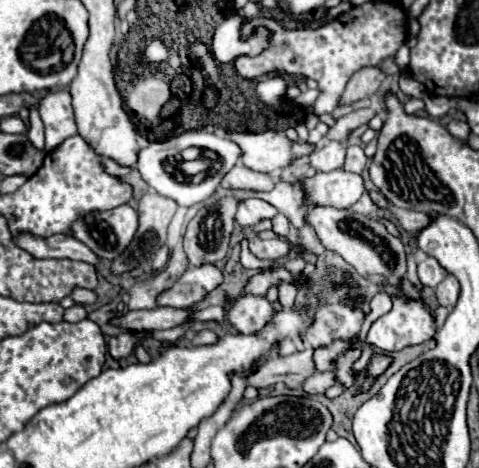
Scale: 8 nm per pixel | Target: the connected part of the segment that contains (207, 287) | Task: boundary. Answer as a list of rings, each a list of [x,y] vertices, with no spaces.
[[[214,264],[188,268],[178,282],[158,298],[158,306],[190,308],[204,300],[216,286],[222,284],[222,270]]]

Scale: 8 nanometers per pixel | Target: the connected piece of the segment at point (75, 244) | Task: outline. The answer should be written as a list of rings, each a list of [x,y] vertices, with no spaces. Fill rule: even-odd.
[[[20,232],[16,234],[16,244],[34,258],[68,258],[88,264],[96,264],[100,260],[92,250],[88,250],[88,246],[78,242],[74,236],[64,238],[64,234],[56,234],[56,238],[36,238],[34,234]]]

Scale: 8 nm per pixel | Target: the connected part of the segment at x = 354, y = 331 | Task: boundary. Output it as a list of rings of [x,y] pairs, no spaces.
[[[330,302],[318,308],[314,316],[314,324],[306,330],[304,340],[312,348],[328,346],[336,340],[352,340],[358,336],[364,316],[366,314],[360,308]]]

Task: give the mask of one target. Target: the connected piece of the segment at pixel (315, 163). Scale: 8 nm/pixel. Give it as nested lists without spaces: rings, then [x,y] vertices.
[[[326,142],[310,154],[310,166],[316,172],[332,172],[344,164],[346,148],[340,142]]]

